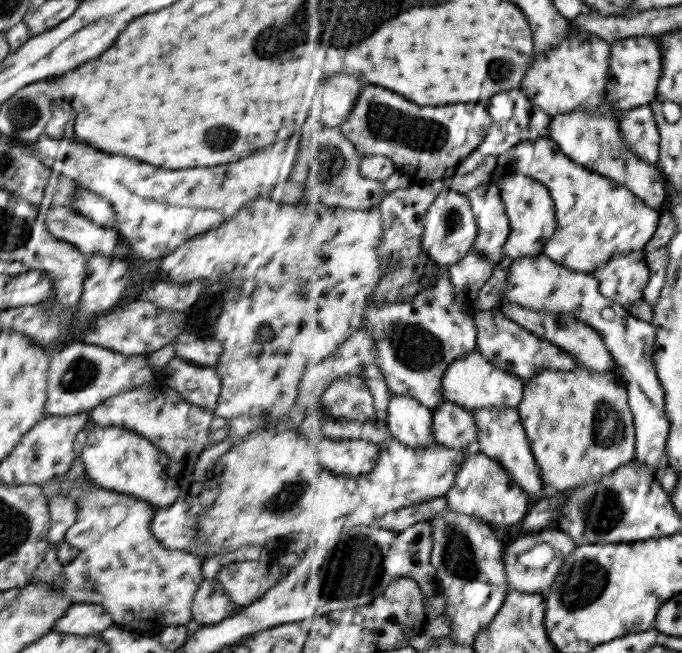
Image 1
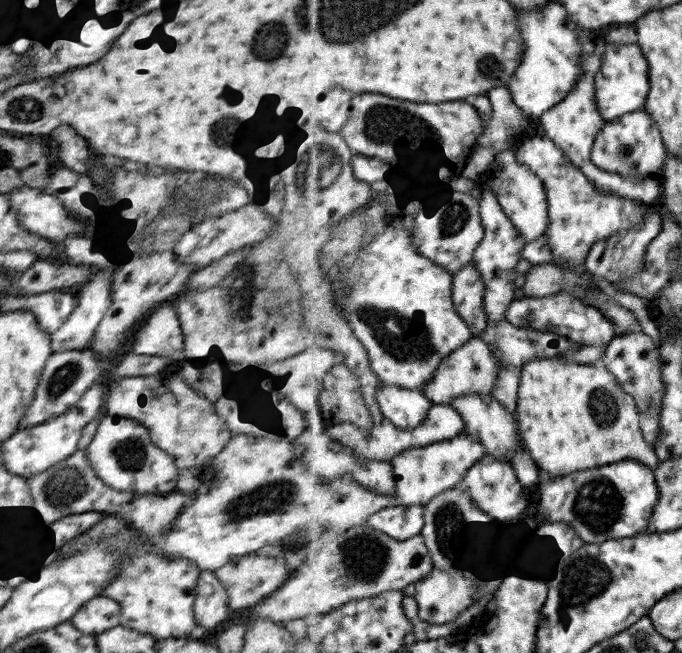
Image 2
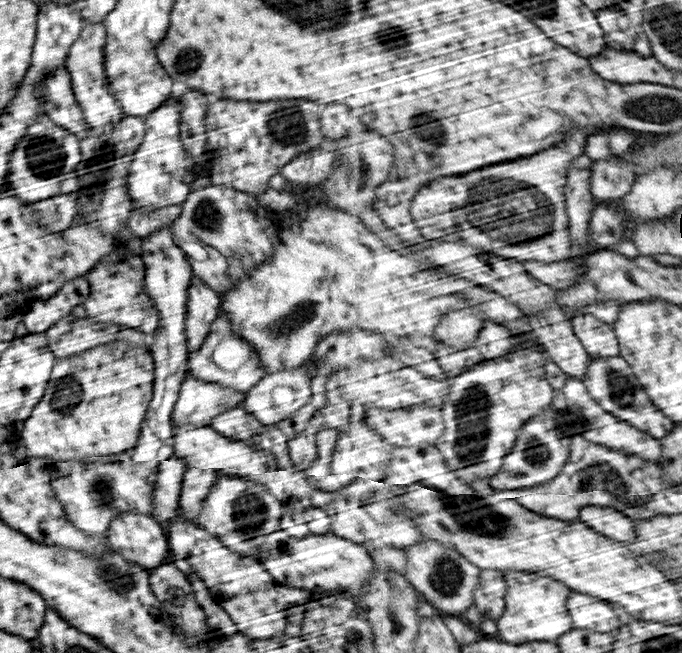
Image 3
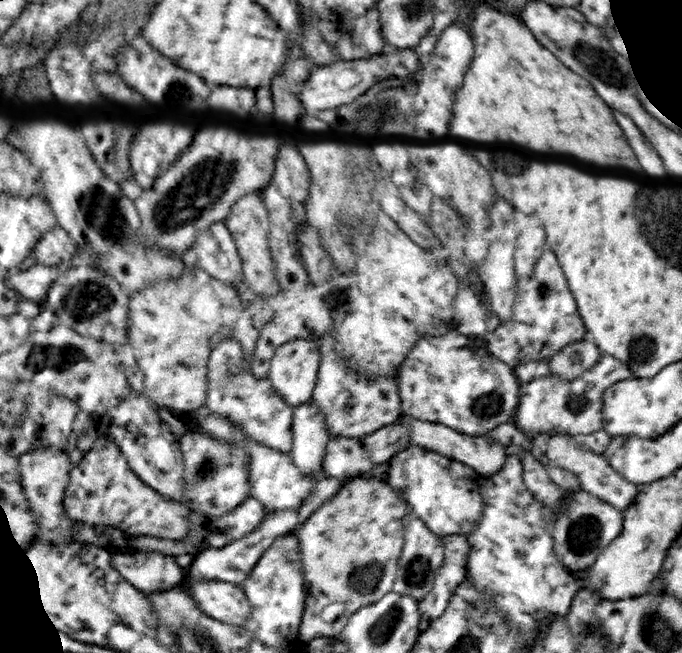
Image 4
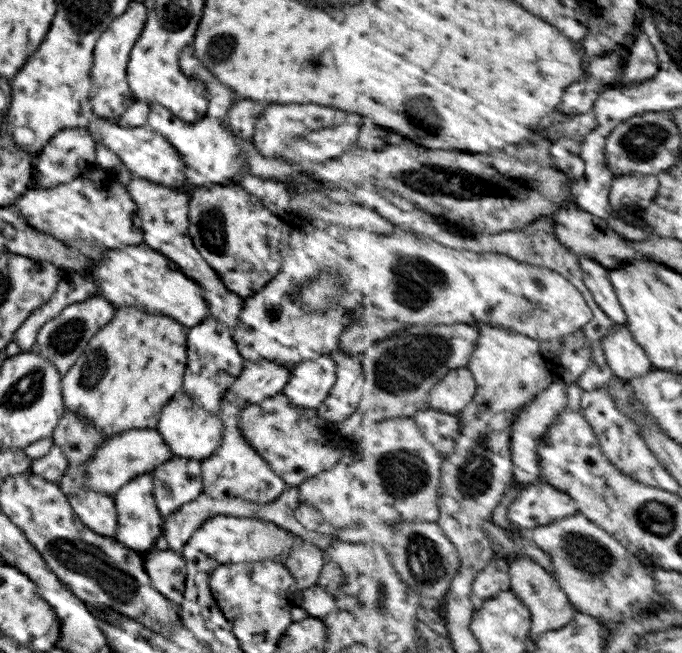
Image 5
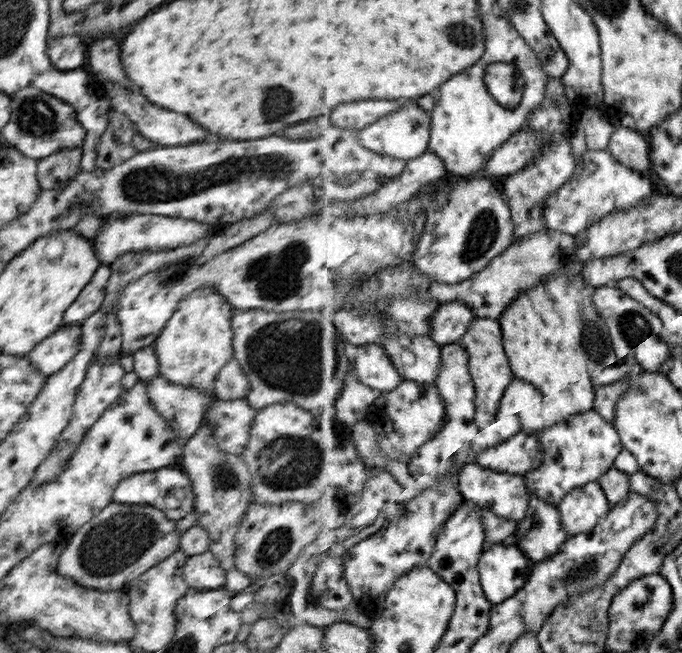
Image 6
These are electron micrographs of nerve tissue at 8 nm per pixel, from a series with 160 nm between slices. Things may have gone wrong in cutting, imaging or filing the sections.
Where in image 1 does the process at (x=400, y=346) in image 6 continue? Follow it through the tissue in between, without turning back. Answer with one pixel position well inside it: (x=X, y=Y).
(x=500, y=435)

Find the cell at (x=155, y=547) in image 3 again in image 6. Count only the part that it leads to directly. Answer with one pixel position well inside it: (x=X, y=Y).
(x=583, y=508)

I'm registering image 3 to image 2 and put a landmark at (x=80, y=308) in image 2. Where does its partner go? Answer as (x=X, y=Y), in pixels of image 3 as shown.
(x=587, y=308)

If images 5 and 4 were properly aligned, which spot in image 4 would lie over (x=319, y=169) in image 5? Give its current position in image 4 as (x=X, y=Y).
(x=498, y=286)

